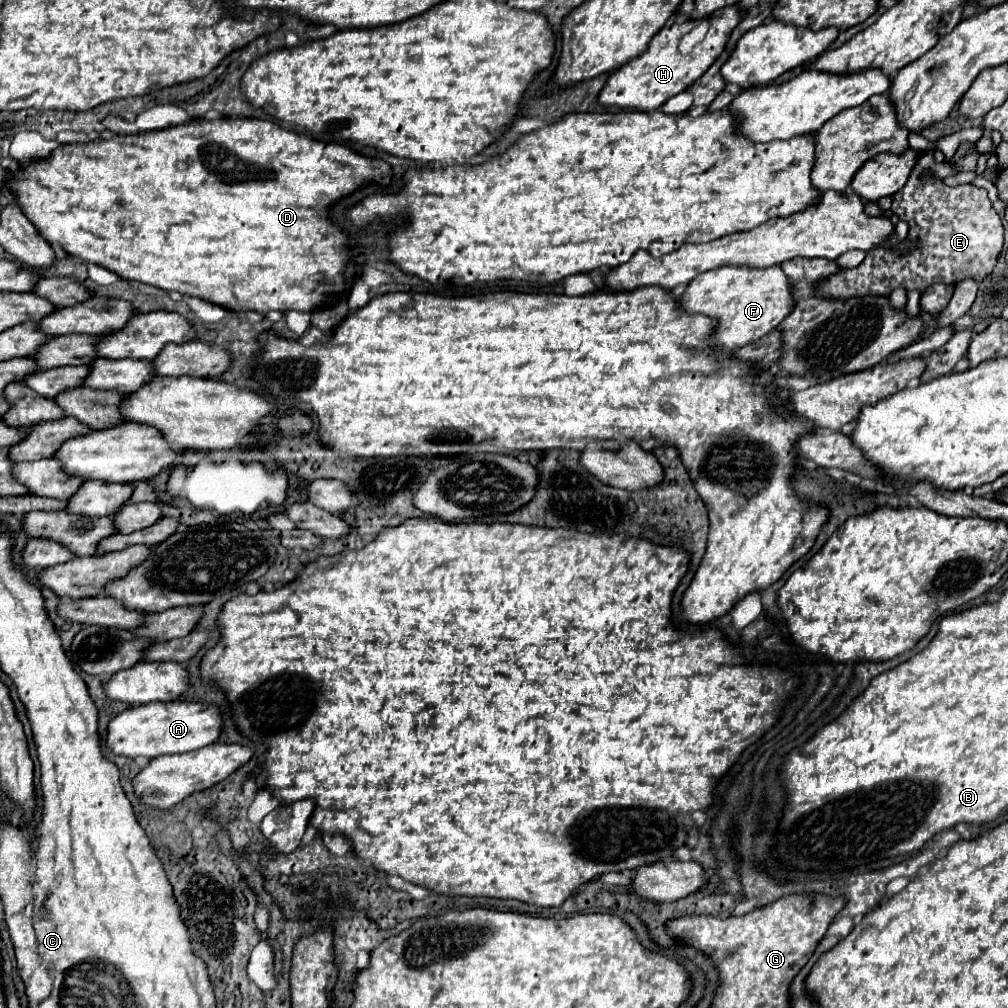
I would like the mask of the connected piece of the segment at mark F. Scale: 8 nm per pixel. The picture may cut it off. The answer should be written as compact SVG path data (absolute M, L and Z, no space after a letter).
M720 266L698 274L680 296L682 308L692 314L706 314L718 320L712 336L716 348L738 350L770 330L774 330L794 308L792 284L780 266L750 268L750 266Z

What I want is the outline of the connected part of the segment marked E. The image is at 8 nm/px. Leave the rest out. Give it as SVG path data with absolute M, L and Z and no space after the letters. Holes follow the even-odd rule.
M924 152L912 170L908 184L892 196L892 212L910 224L908 236L912 240L918 240L920 246L908 254L884 248L868 252L858 268L842 270L820 282L818 294L828 298L852 298L864 294L888 296L900 286L906 290L924 292L936 282L956 284L964 278L976 278L976 282L984 280L984 276L988 276L988 272L992 272L996 266L996 260L1002 252L1002 220L992 208L986 190L974 188L970 184L950 188L942 182L954 172L954 164L936 162L932 152ZM926 172L930 172L934 178L922 180Z

